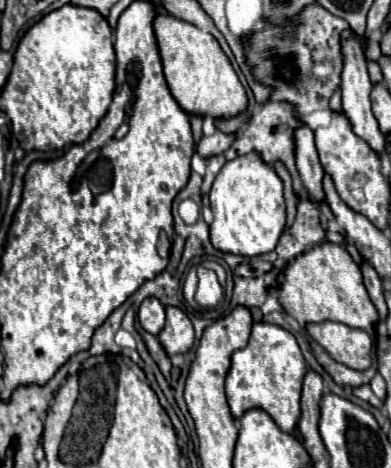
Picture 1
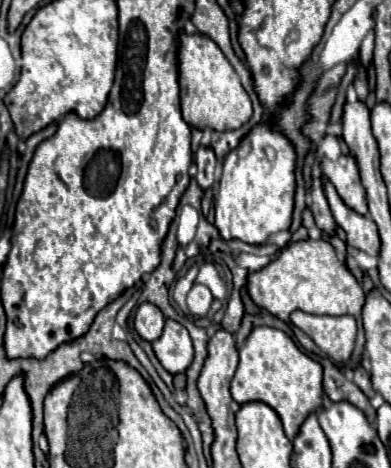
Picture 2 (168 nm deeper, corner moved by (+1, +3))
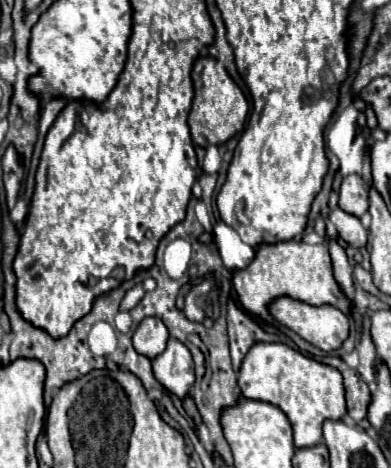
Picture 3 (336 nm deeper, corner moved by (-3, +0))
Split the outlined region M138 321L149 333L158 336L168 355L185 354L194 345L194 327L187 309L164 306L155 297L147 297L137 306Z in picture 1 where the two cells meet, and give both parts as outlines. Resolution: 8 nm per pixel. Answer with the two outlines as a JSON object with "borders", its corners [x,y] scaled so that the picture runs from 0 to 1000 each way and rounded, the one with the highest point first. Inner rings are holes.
{"borders":[[[[384,632],[371,637],[350,658],[353,686],[361,699],[366,699],[371,707],[404,718],[425,690],[422,654],[414,652],[404,639]]],[[[422,654],[425,690],[404,714],[407,729],[430,759],[473,756],[496,737],[496,699],[478,660]]]]}

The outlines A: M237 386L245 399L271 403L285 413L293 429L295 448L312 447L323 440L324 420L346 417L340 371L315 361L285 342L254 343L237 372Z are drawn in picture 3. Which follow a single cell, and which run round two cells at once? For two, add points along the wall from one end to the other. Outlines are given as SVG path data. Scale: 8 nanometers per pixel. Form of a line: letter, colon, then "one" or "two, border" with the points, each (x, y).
A: one

